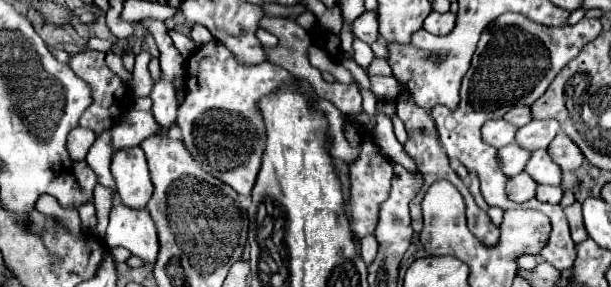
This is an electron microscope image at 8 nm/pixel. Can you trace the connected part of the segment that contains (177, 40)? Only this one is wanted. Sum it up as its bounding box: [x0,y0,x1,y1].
[170,31,196,59]

